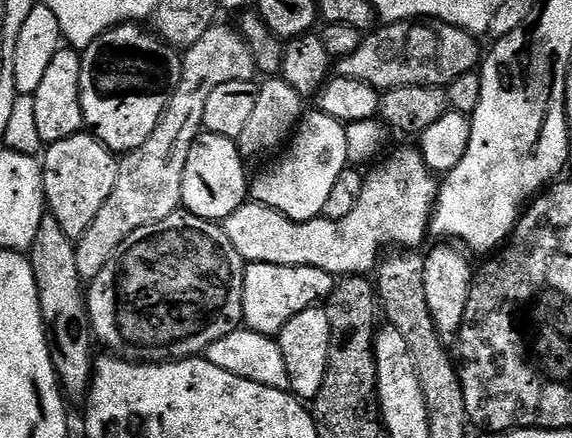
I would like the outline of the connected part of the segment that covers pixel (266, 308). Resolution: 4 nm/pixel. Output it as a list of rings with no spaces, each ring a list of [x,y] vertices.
[[[251,263],[243,277],[243,323],[246,328],[260,335],[276,337],[291,317],[303,313],[303,309],[324,304],[333,291],[335,277],[323,269],[292,267],[291,265],[267,265]]]

